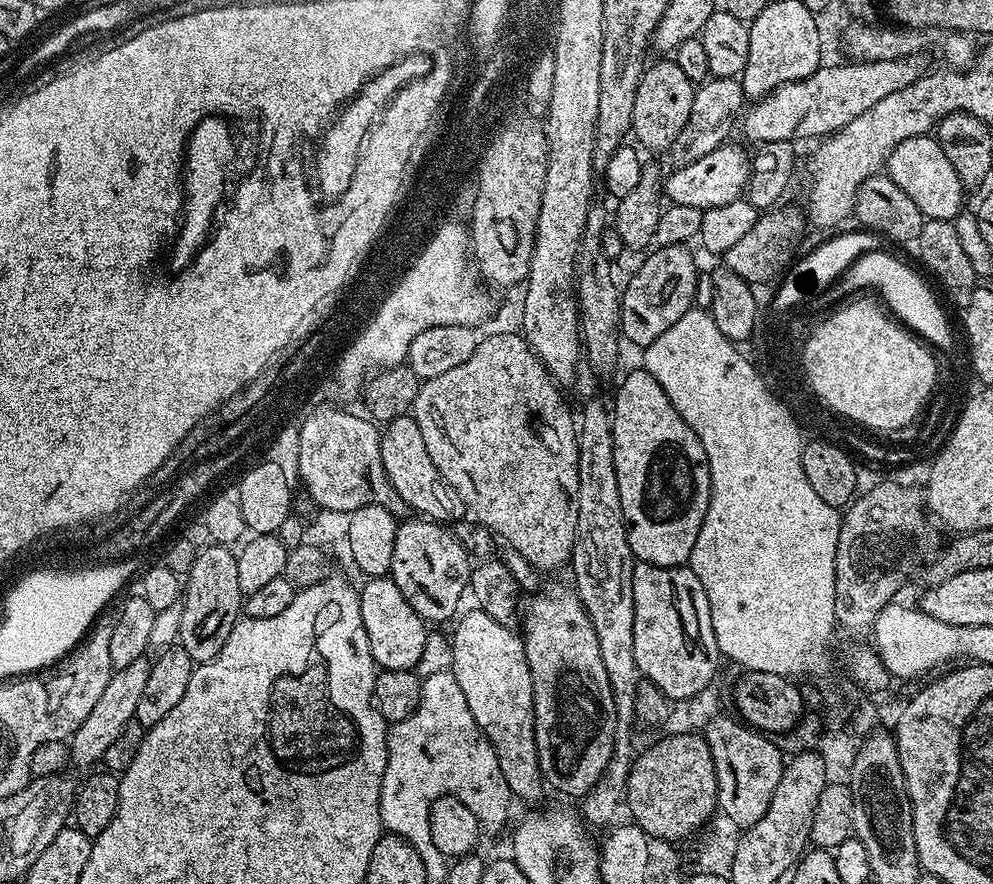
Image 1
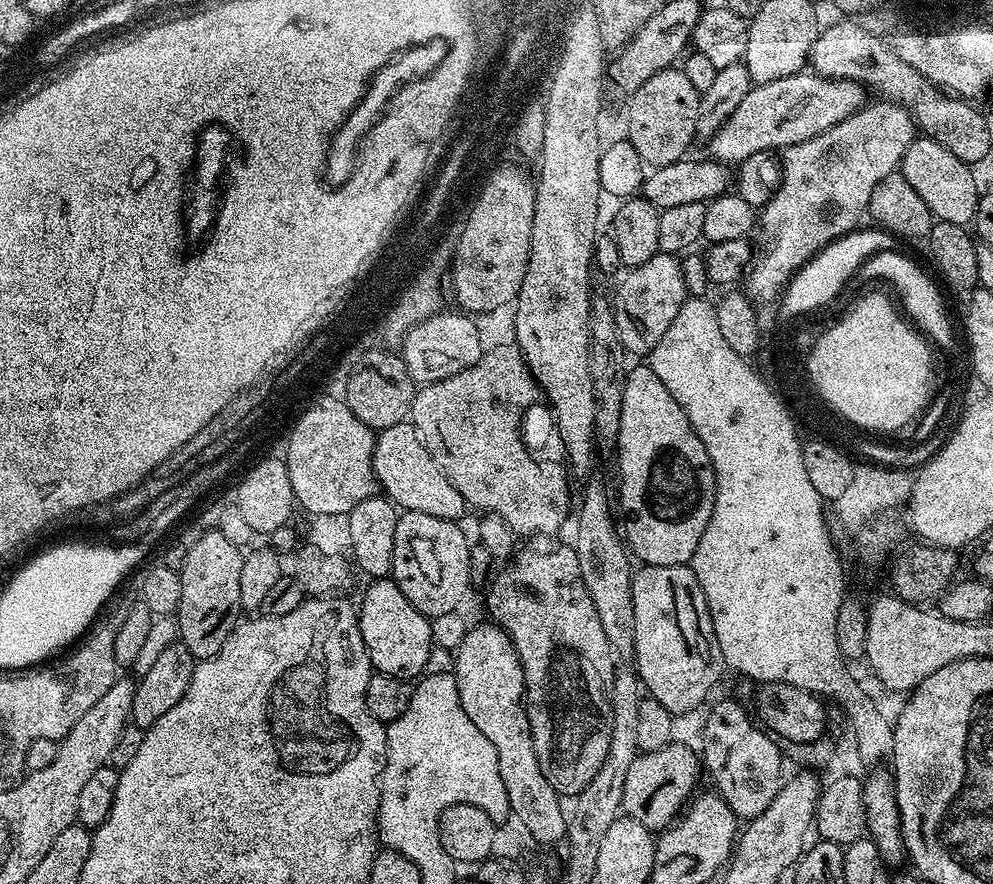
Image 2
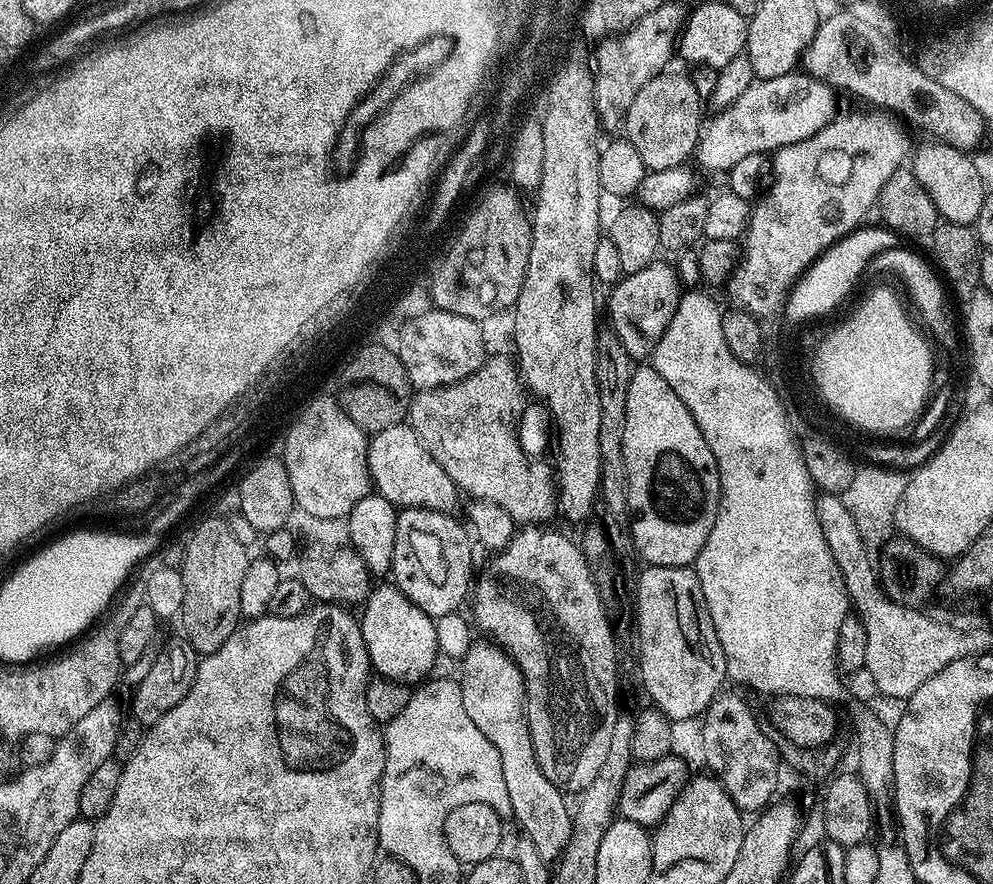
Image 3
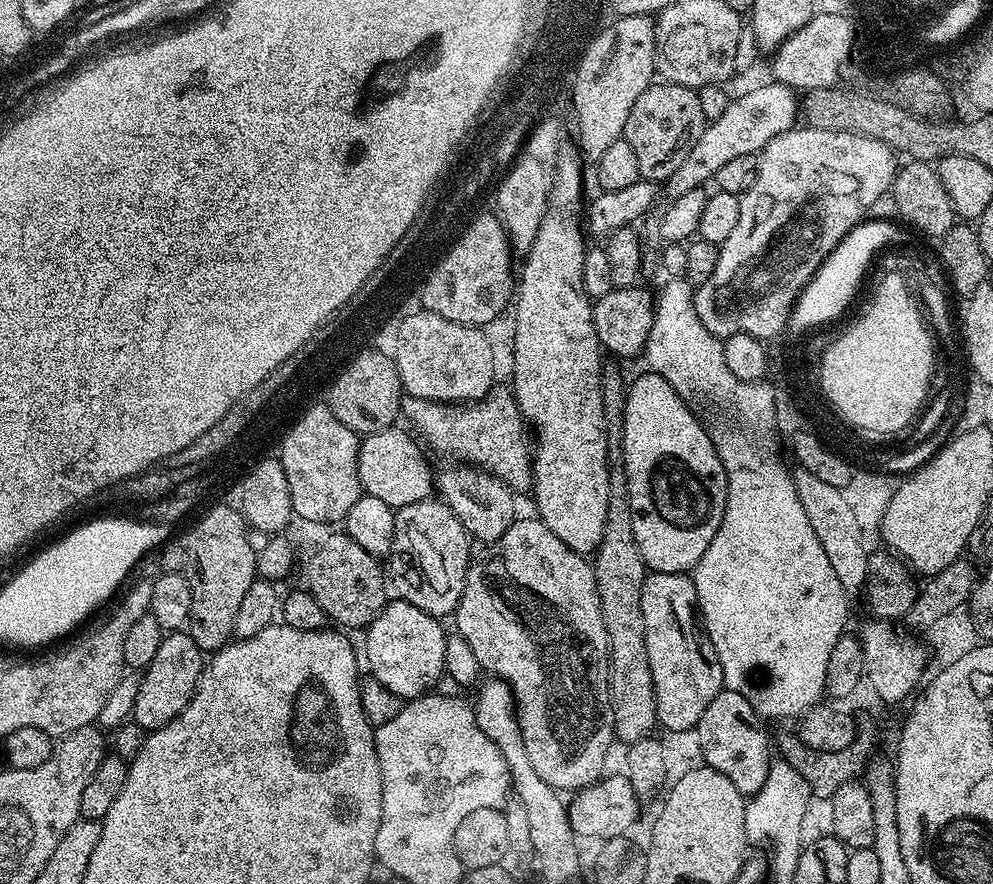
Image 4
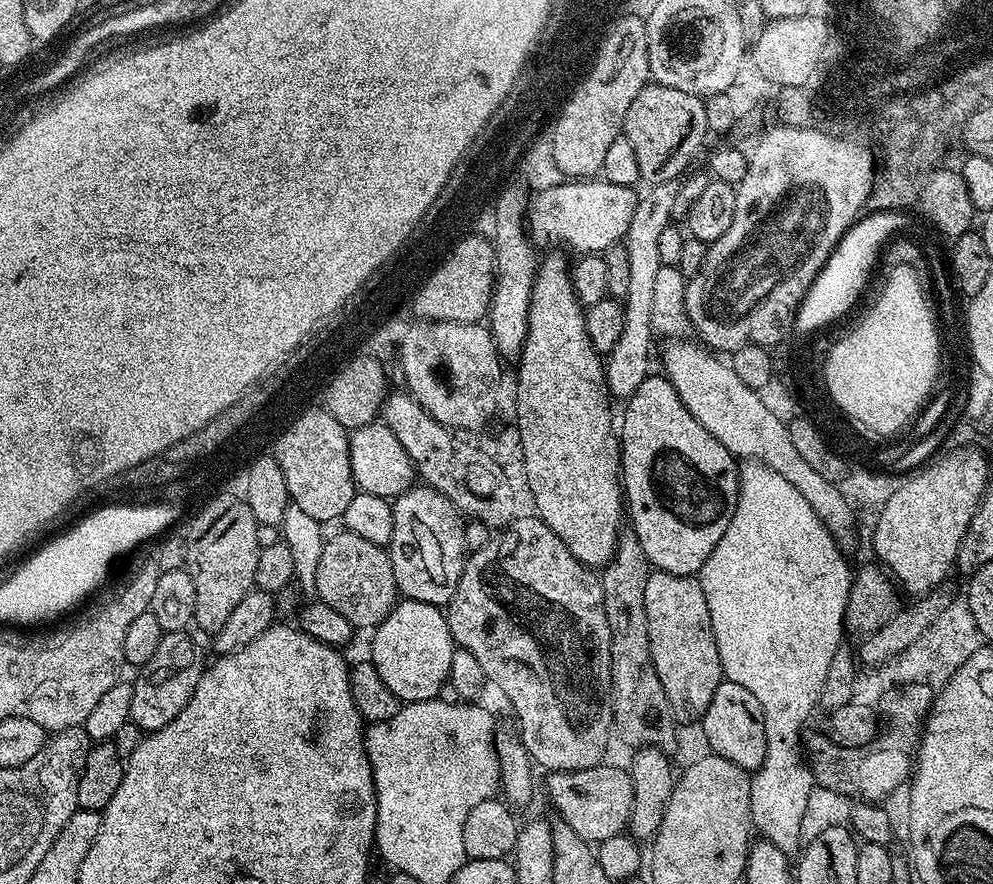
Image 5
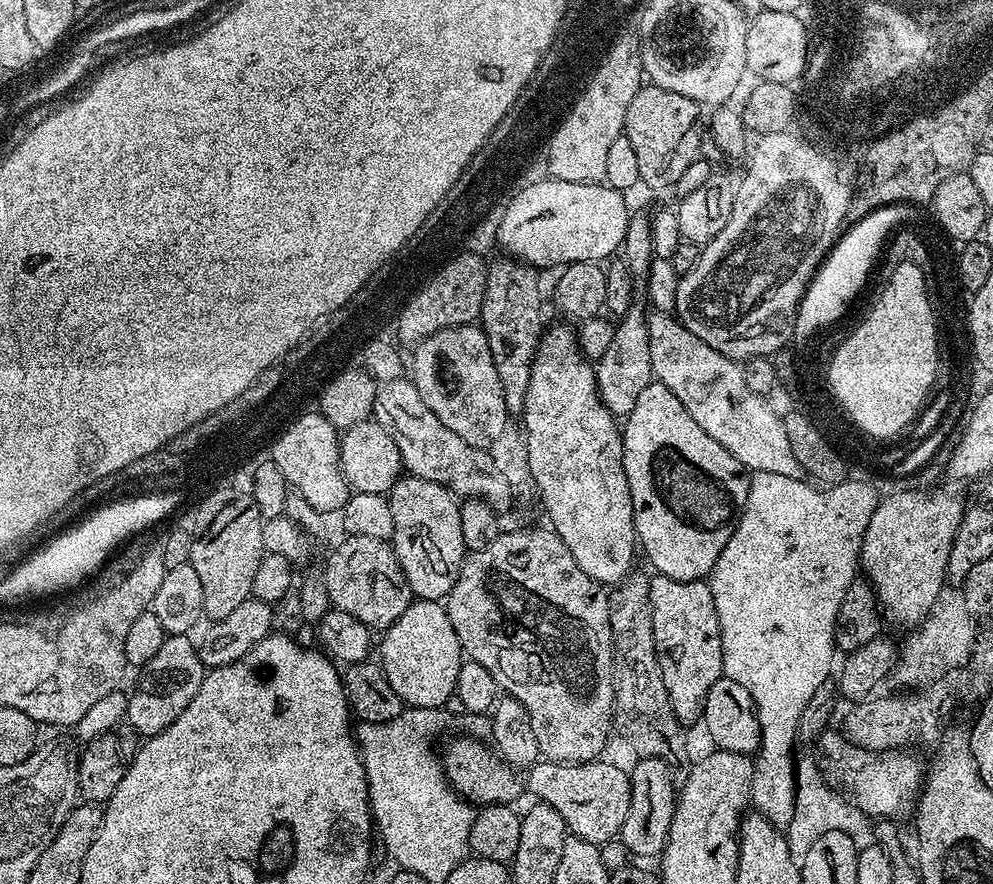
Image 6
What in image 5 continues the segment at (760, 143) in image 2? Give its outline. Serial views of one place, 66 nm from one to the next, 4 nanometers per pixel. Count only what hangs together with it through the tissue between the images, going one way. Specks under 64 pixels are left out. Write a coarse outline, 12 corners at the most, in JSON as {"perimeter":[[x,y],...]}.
{"perimeter":[[676,180],[636,202],[622,241],[630,258],[624,325],[604,382],[627,398],[650,375],[658,251]]}

